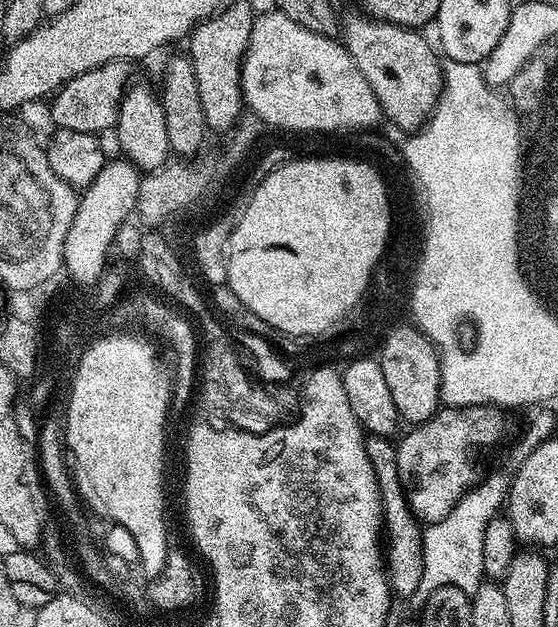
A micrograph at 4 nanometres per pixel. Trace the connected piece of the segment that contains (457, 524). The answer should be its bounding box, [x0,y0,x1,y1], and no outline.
[420,474,511,595]

